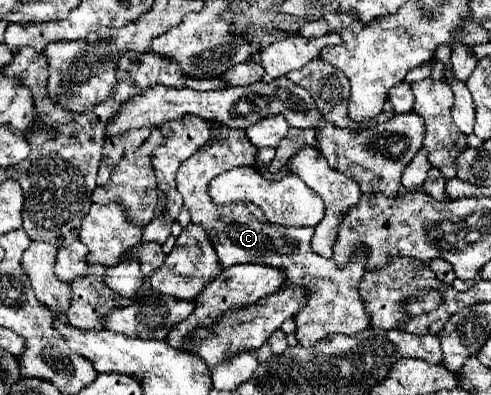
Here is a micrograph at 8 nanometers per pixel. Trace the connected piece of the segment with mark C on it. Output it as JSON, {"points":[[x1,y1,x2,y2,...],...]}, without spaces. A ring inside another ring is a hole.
{"points":[[214,123,212,125,212,131,210,131,210,145,198,149,180,169,178,169,178,179,176,179,176,187,178,191,182,193,184,197,184,205,186,209,190,211,190,217,192,217,192,223,204,227,204,231,208,233,210,237,210,243,218,255,218,261,224,269,232,267,232,265,240,265,240,263,258,263,258,265,268,265,268,267,276,267,284,273,288,273,288,285,294,285,294,287,302,287,308,291,308,311,300,311,294,321,296,321,296,339,302,347,312,347,314,343,318,343,320,339,332,335,332,333,344,333,344,335,354,335,358,331,364,331,368,325,370,325,370,315,366,313,364,309,364,301,360,297,360,281,362,281,362,275,364,275,364,265,366,265,366,249,362,247,344,267,338,267,332,259,326,259,326,257,320,257,320,255,314,255,314,251,310,249,310,229,294,229,294,227,278,227,274,223,270,223,264,215,262,215,262,209,256,207,254,203,248,203,248,201,234,201,234,203,226,203,226,205,214,205,214,201,210,199,208,195,208,185,210,181,220,175,220,173,226,173,234,167,258,167,258,161,256,161,256,153,258,153,258,147,254,147,250,143,250,139,246,139,246,133,240,129,240,131,234,131,222,123]]}

